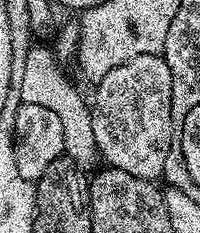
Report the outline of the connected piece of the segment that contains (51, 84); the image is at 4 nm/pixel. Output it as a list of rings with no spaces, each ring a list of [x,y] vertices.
[[[33,44],[27,54],[22,83],[22,100],[25,104],[48,107],[61,121],[64,131],[64,155],[80,169],[86,172],[94,171],[101,162],[99,147],[93,133],[93,122],[90,105],[85,102],[80,92],[63,72],[63,67],[50,47]]]

